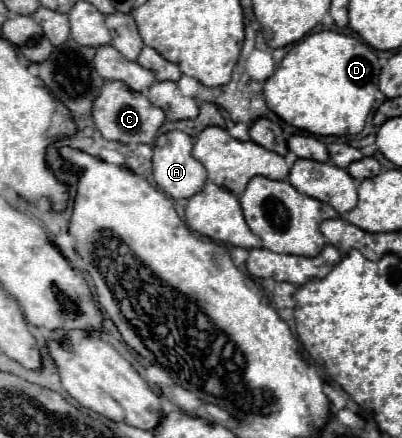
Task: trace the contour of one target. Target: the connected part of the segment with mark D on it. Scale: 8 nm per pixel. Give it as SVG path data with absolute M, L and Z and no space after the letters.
M316 32L302 38L280 62L274 76L264 82L264 98L284 122L314 136L354 136L362 132L378 92L380 64L374 50L362 40L340 32Z

